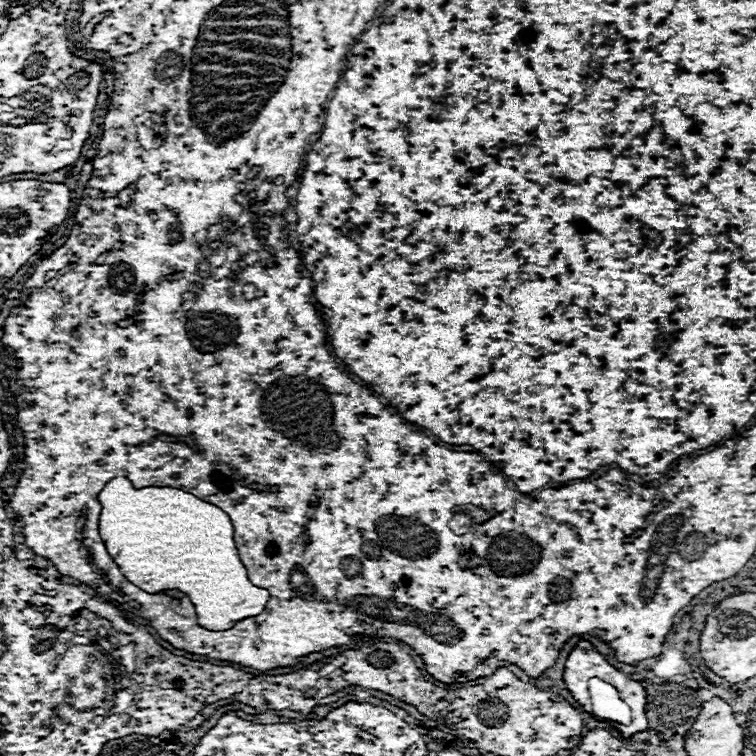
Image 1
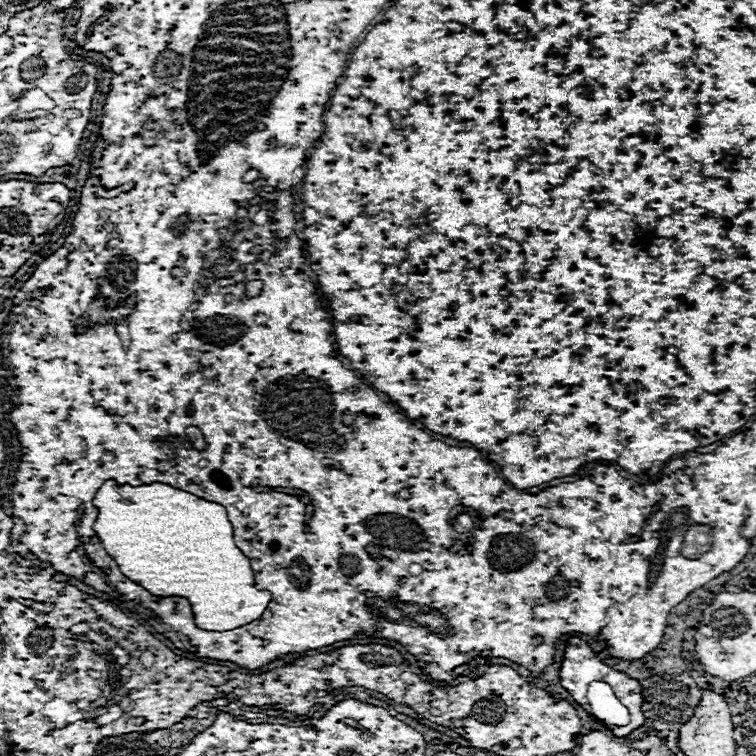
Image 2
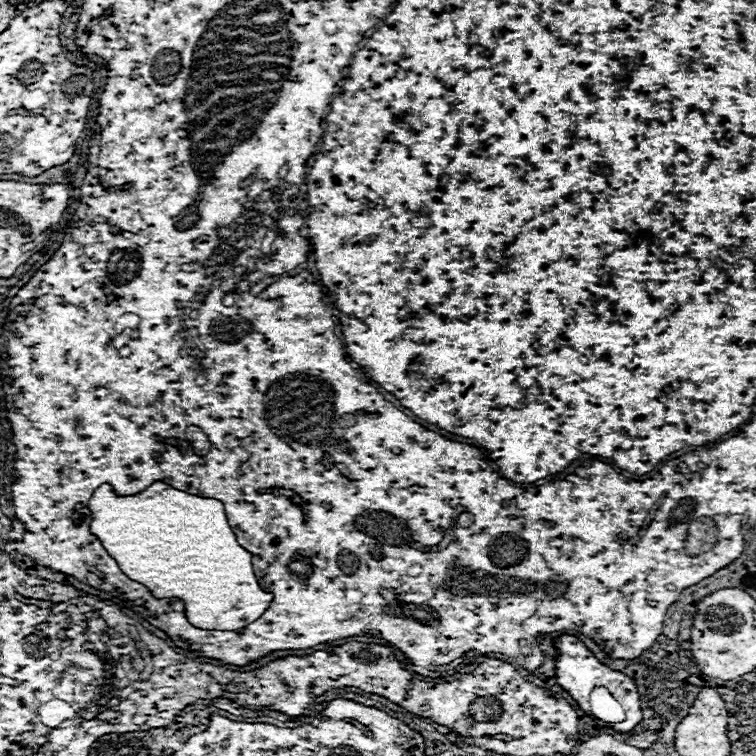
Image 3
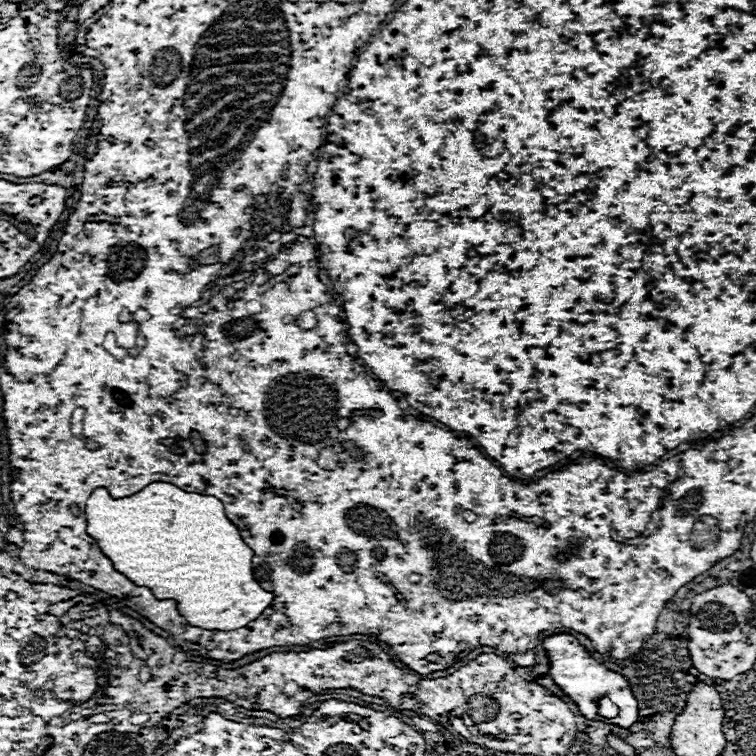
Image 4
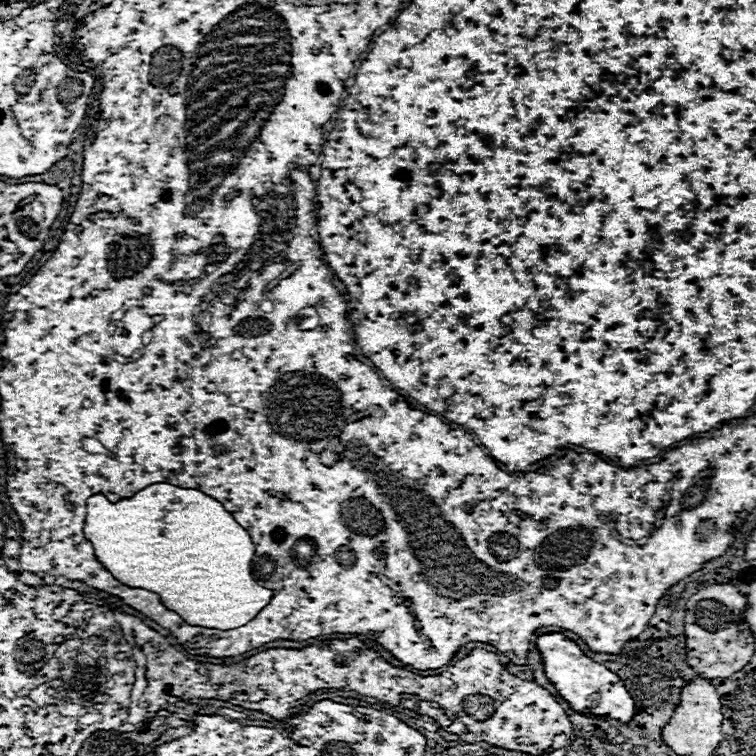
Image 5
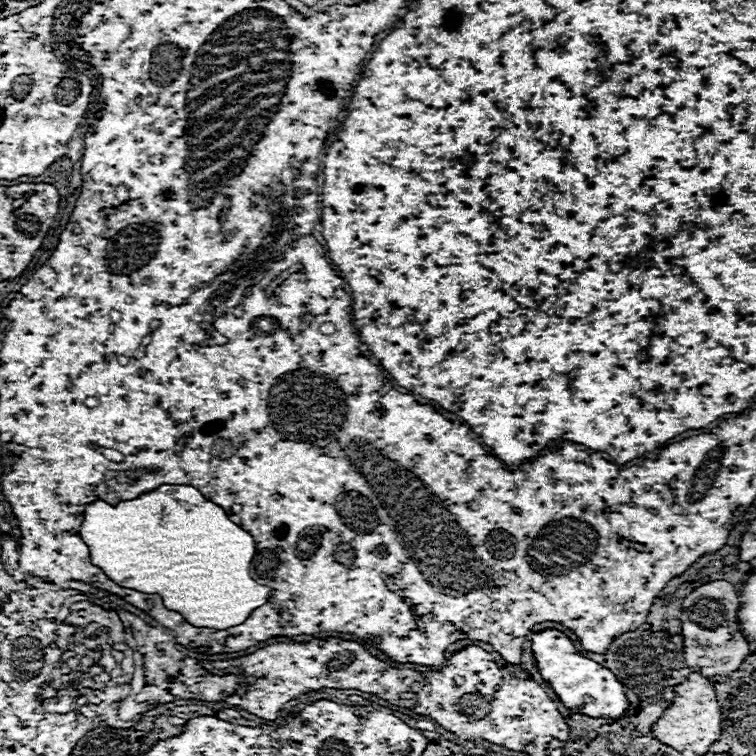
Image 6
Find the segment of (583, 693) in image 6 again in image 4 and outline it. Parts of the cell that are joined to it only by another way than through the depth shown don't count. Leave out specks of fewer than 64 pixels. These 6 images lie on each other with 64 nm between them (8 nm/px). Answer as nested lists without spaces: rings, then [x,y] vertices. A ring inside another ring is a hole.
[[[554,634],[554,636],[544,638],[542,646],[550,660],[550,678],[580,708],[582,716],[600,718],[598,716],[598,700],[602,696],[608,696],[618,706],[618,716],[612,718],[612,720],[616,720],[616,726],[628,728],[638,720],[638,702],[636,702],[626,678],[618,672],[608,670],[604,664],[596,662],[574,636]]]

